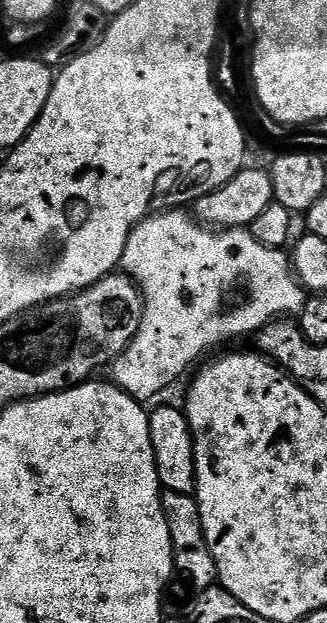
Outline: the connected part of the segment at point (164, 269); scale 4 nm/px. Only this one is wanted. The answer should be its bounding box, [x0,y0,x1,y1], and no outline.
[110,213,306,403]

